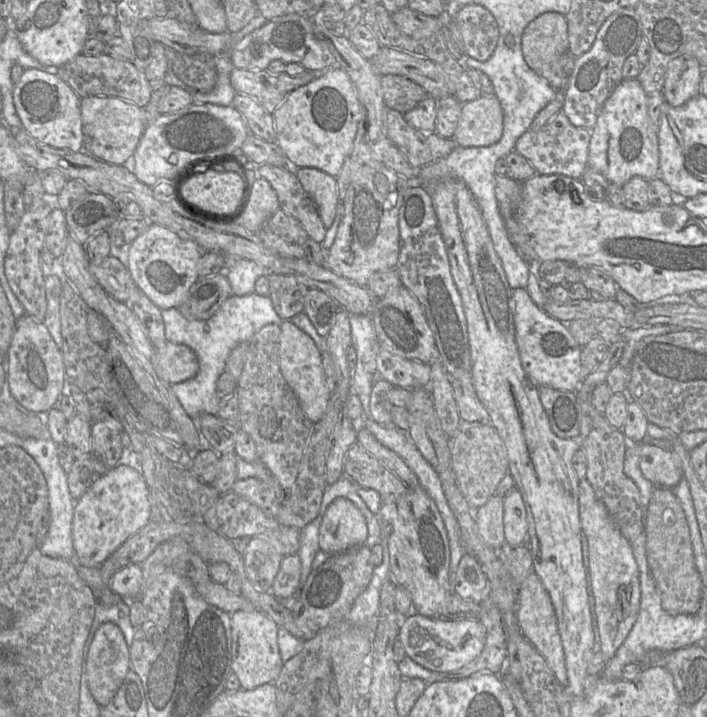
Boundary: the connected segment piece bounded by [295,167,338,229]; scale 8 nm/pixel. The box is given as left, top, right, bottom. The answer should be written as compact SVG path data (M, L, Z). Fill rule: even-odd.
M310 167L297 168L295 174L316 204L320 218L328 229L333 224L338 204L336 177Z

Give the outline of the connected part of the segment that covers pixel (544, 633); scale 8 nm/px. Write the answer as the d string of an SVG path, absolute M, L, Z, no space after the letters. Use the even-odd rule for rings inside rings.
M534 571L519 586L516 620L525 638L528 639L545 658L559 684L564 688L567 687L568 676L565 654L558 629L557 617L550 596Z

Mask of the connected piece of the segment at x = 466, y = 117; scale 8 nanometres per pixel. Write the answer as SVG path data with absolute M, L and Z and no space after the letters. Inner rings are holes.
M485 94L462 104L453 139L460 147L490 146L503 133L503 111L495 94Z

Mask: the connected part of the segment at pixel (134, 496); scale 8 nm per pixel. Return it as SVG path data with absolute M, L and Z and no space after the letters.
M123 464L95 480L76 501L72 522L73 547L82 566L100 567L129 537L150 522L151 491L142 473Z

